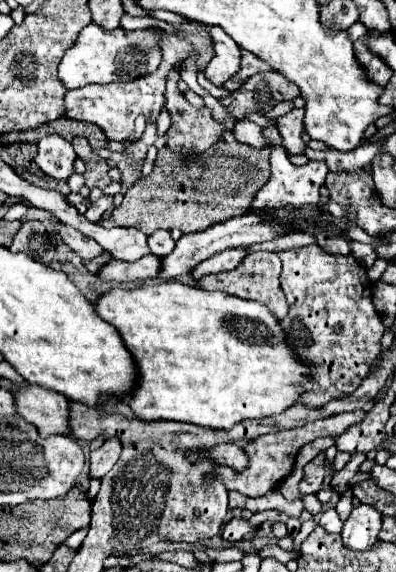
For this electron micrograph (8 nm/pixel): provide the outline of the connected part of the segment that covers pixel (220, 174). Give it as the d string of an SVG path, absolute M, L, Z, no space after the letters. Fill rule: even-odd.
M231 131L201 155L197 165L181 169L177 157L169 149L157 153L157 163L147 177L139 177L135 185L125 193L121 207L117 207L107 221L99 221L103 227L137 227L151 235L155 229L181 229L183 233L203 231L215 223L231 217L239 217L249 211L249 201L257 195L265 181L269 181L269 147L255 149L251 145L239 143Z

